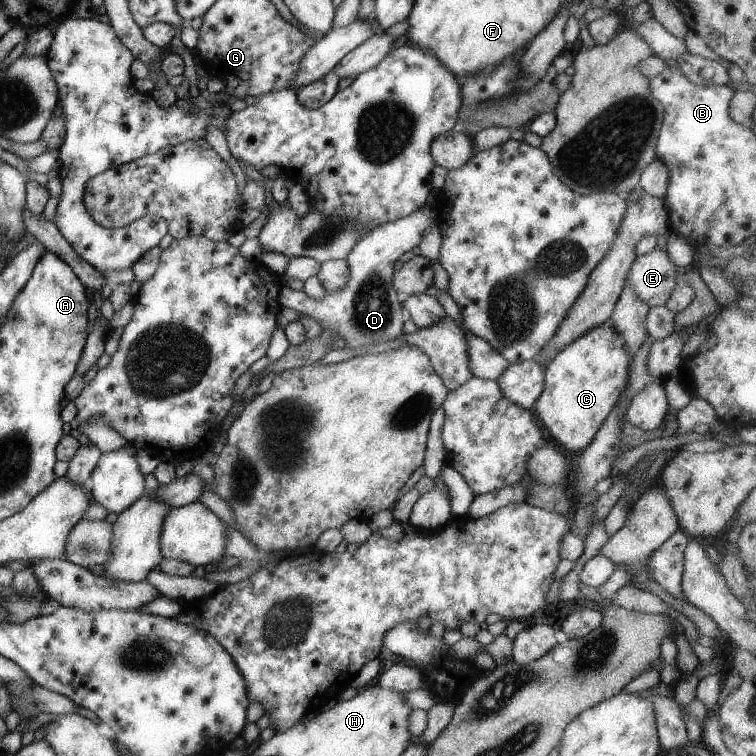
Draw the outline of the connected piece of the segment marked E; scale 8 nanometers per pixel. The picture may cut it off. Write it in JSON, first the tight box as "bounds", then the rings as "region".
{"bounds":[625,247,677,307],"region":[[[659,247],[648,253],[636,255],[626,274],[625,281],[635,291],[636,297],[648,307],[665,304],[675,286],[677,265],[668,252]]]}

